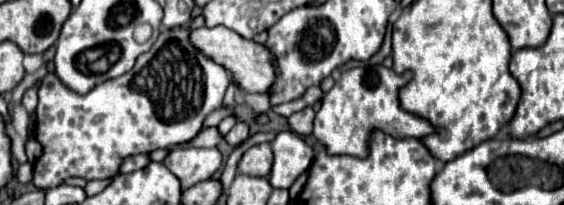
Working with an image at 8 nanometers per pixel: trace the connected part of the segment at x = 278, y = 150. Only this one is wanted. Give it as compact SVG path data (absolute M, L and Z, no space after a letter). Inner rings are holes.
M278 132L272 142L274 164L270 170L270 184L274 188L290 188L294 180L306 172L314 158L314 150L294 132Z

